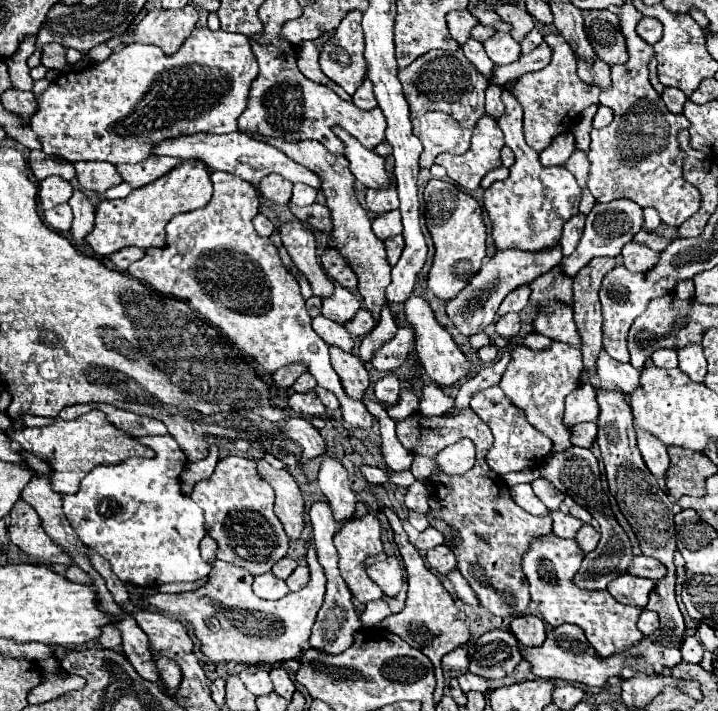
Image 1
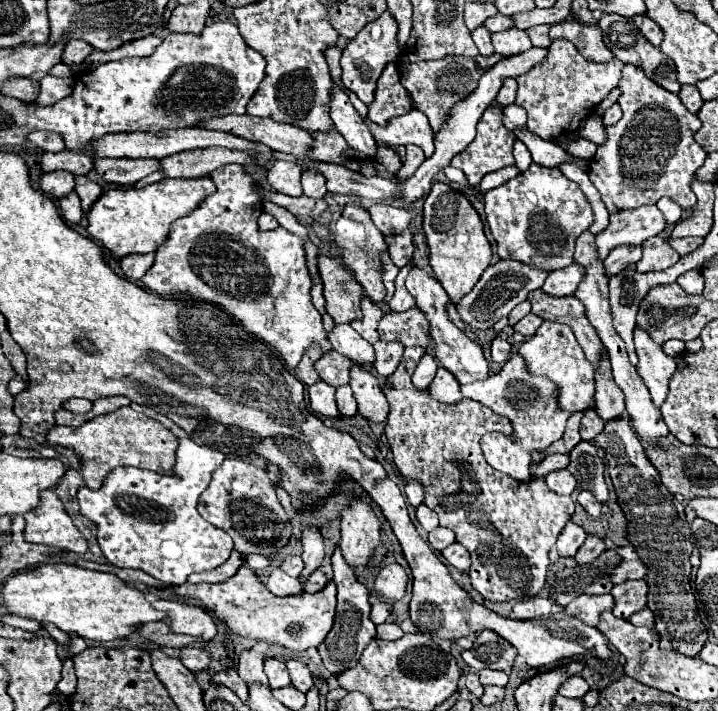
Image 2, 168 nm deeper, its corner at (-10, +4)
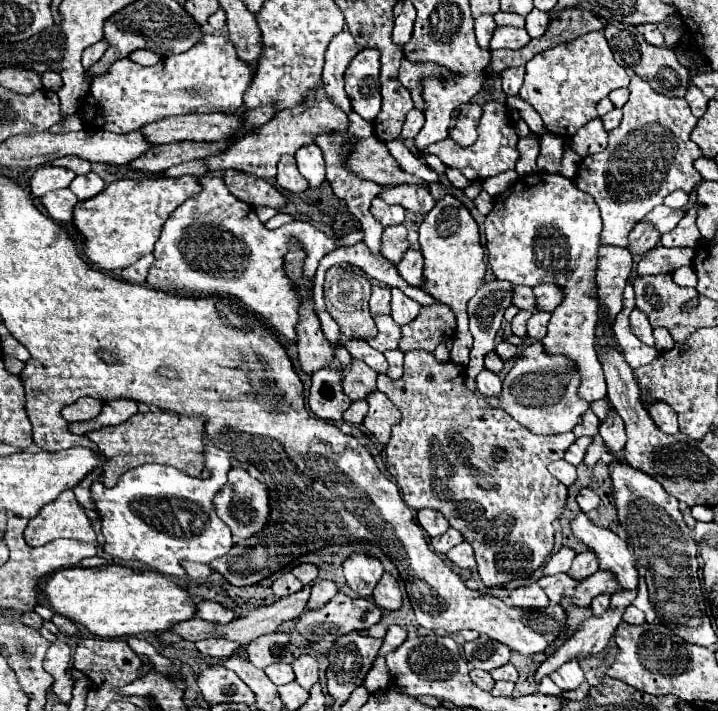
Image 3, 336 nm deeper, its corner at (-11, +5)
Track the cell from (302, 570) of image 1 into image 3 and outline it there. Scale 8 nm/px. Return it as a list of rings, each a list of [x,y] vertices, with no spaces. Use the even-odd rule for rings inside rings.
[[[318,579],[312,585],[312,593],[310,593],[310,599],[308,599],[306,609],[320,609],[320,607],[324,607],[336,593],[338,593],[338,587],[332,581]]]

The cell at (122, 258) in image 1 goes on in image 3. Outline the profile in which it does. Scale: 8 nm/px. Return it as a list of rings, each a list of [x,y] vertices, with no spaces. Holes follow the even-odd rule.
[[[144,255],[140,261],[136,261],[134,265],[126,267],[120,271],[120,277],[128,283],[144,283],[146,281],[146,275],[148,275],[148,269],[152,265],[152,255]]]

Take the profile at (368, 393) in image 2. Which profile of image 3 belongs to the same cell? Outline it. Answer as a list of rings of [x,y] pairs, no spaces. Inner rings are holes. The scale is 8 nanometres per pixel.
[[[380,391],[370,393],[366,397],[370,411],[364,419],[364,427],[386,447],[392,437],[392,425],[400,423],[400,411],[394,407],[394,403]]]

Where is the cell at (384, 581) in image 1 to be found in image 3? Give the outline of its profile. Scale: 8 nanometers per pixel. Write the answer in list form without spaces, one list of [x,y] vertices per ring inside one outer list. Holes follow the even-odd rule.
[[[388,573],[378,581],[374,589],[374,603],[386,611],[398,611],[402,607],[402,593],[396,579]]]

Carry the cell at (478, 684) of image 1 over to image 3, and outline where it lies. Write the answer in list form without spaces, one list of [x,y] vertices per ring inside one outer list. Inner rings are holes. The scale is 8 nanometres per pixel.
[[[506,663],[506,665],[498,667],[498,669],[492,669],[490,675],[492,675],[496,681],[498,681],[498,679],[502,679],[502,681],[516,681],[516,679],[518,679],[518,671],[516,671],[516,667],[514,667],[512,663]]]

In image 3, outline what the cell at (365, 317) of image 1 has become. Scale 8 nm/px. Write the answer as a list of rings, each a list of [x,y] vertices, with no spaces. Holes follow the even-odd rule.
[[[434,303],[422,307],[420,315],[402,327],[400,349],[406,353],[410,349],[424,349],[432,353],[438,343],[450,341],[456,331],[456,315],[448,305]]]

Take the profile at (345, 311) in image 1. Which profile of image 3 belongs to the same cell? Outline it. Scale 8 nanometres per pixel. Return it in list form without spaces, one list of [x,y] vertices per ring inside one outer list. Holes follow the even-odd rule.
[[[378,315],[374,317],[374,323],[378,327],[378,337],[368,339],[368,345],[380,353],[388,349],[398,349],[402,333],[400,333],[400,327],[394,323],[394,319],[390,315]]]

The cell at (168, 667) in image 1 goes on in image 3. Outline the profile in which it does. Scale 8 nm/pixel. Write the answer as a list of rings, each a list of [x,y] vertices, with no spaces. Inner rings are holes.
[[[202,639],[196,643],[198,651],[204,653],[204,657],[230,657],[238,651],[240,643],[228,641],[228,639]]]

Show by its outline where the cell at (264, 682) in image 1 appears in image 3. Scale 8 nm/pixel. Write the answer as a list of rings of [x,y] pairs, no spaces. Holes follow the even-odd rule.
[[[272,663],[264,669],[264,673],[276,683],[276,685],[286,685],[294,679],[294,671],[288,663]]]

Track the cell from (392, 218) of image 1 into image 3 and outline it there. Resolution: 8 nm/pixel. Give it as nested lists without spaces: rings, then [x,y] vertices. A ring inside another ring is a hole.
[[[376,197],[372,201],[372,215],[384,225],[384,227],[390,227],[390,225],[400,225],[404,221],[404,207],[402,205],[388,205],[386,201],[382,201],[380,197]]]

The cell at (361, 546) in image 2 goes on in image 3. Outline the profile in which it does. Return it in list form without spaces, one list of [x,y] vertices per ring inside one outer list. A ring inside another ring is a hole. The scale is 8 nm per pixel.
[[[354,553],[344,561],[344,575],[348,587],[360,597],[372,597],[372,589],[384,575],[382,563],[374,557]]]

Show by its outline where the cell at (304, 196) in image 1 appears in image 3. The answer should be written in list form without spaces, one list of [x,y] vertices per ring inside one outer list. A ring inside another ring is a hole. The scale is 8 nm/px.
[[[304,145],[300,151],[296,151],[296,163],[300,173],[308,179],[310,187],[318,187],[324,181],[324,157],[320,153],[318,145]]]

